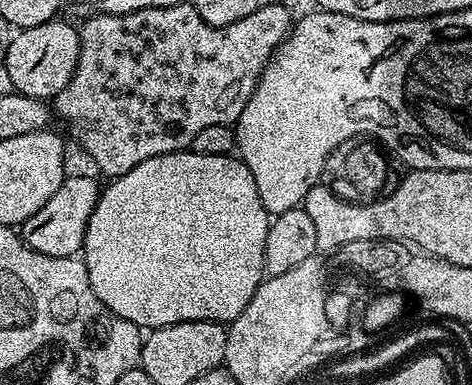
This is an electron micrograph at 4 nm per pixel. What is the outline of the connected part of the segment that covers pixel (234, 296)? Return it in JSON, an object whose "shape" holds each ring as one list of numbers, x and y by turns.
{"shape":[[191,149,166,153,158,157,150,157,150,161,142,161,142,165,134,165,130,173,115,176,109,187,105,186,100,192,100,199,94,205,94,213,90,213,90,221,86,225,86,237,82,248,82,258,90,285,108,310,118,317,136,324,141,329,155,329,165,327,171,323,185,323,186,321,202,321,209,319,211,323,231,324,250,305,250,297,260,288,266,278,264,270,264,254,266,253,266,233,270,216,262,205,262,197,258,197,258,185,254,185,254,177,244,160,232,155,206,157,202,153,194,153]]}

